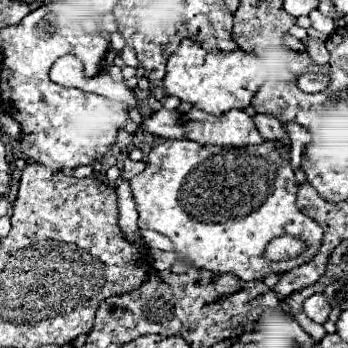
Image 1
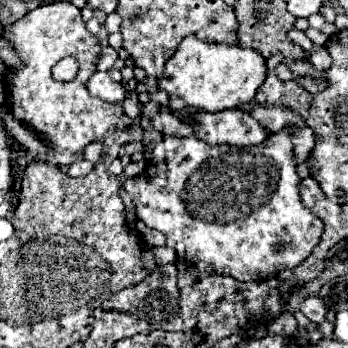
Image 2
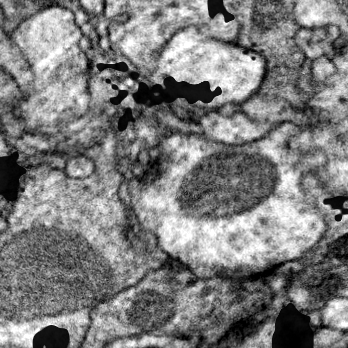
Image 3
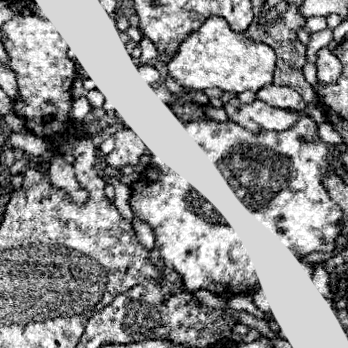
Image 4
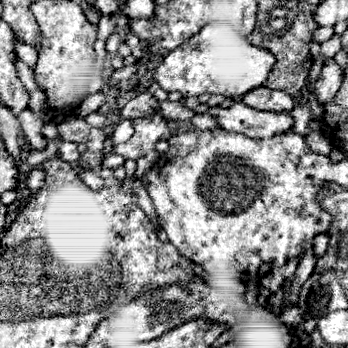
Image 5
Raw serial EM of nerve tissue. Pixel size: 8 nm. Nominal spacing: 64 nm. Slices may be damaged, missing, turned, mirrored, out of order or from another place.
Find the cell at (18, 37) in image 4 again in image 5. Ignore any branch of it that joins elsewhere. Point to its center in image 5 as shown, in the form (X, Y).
(66, 55)

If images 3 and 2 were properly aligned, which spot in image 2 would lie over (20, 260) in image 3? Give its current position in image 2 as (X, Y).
(22, 266)

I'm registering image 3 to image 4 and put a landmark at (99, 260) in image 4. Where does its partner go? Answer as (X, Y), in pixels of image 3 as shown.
(108, 253)

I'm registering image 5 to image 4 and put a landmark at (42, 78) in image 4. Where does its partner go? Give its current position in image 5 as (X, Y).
(60, 67)

